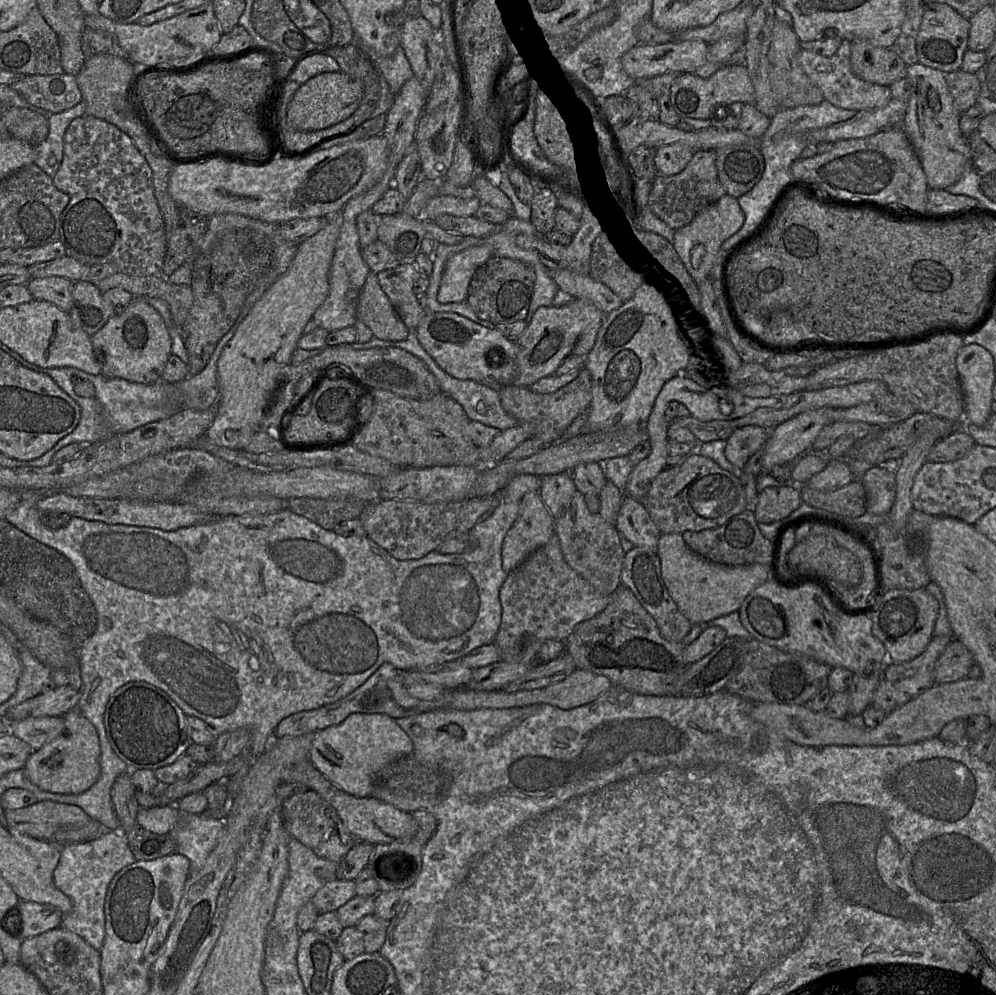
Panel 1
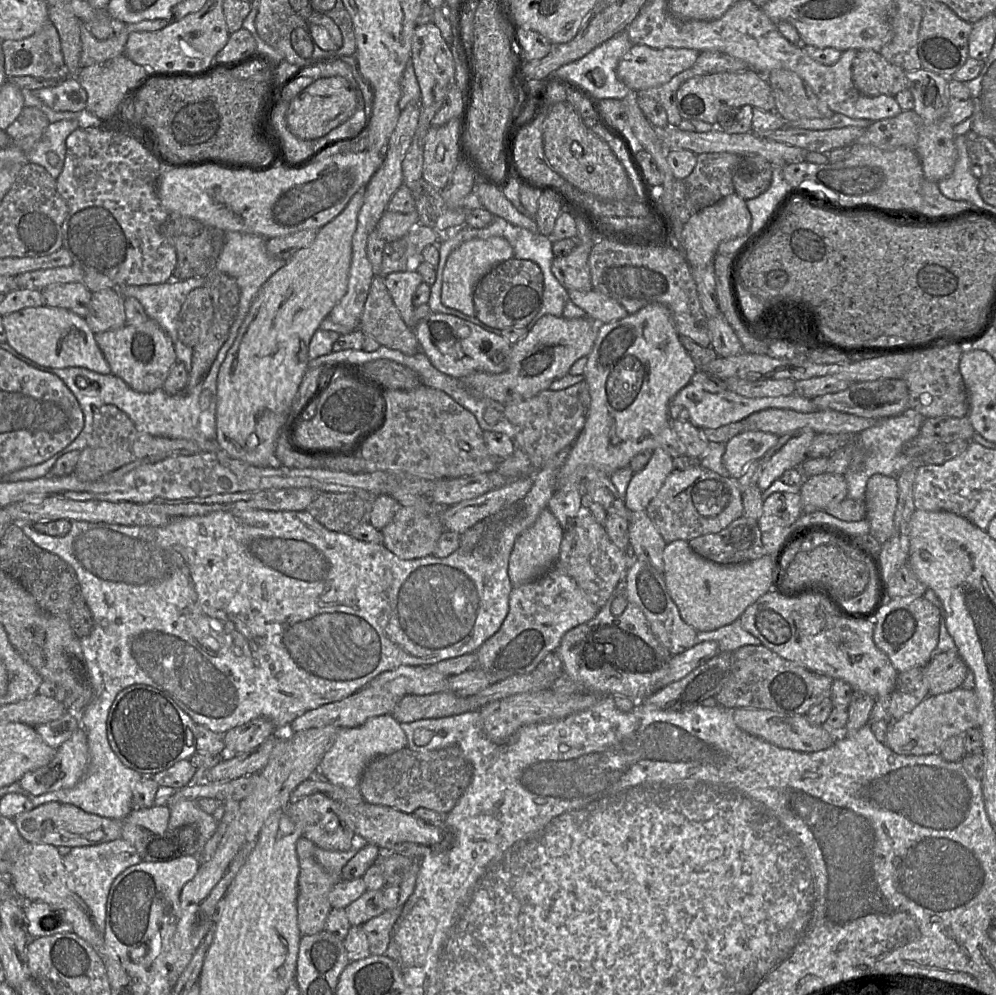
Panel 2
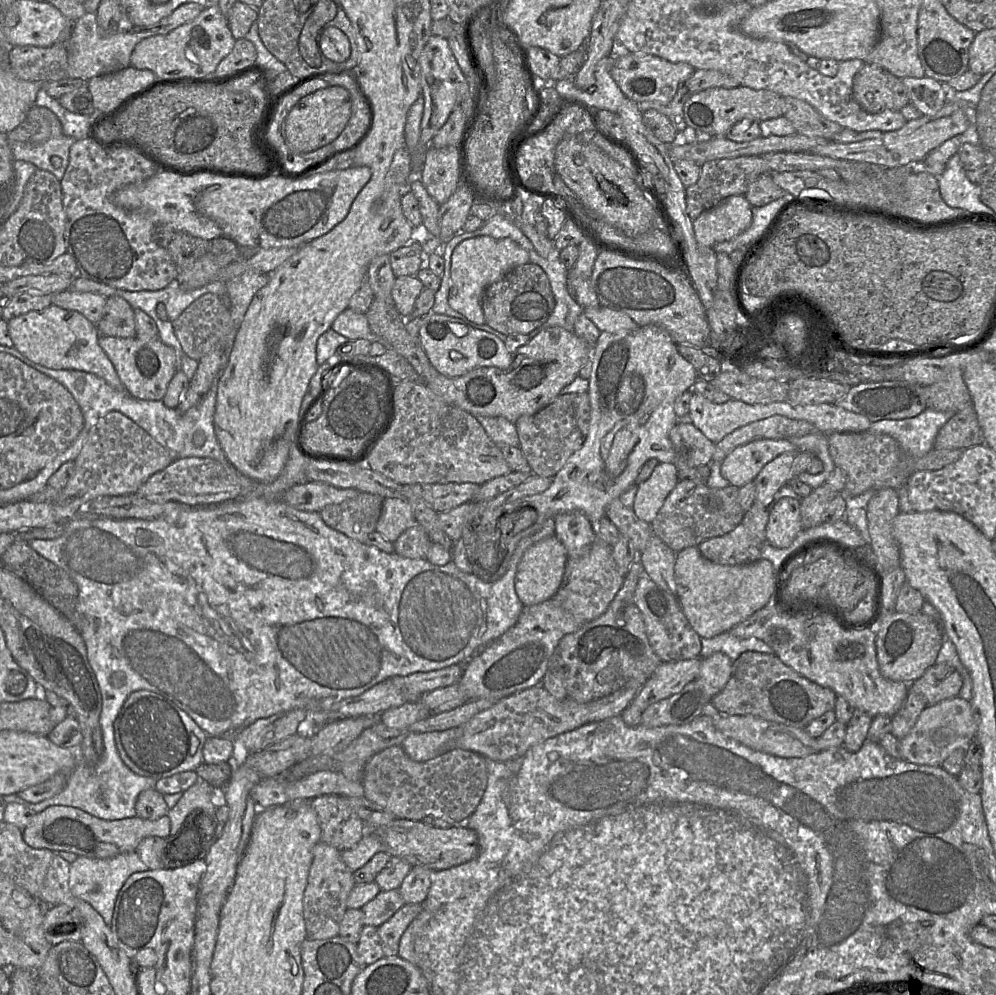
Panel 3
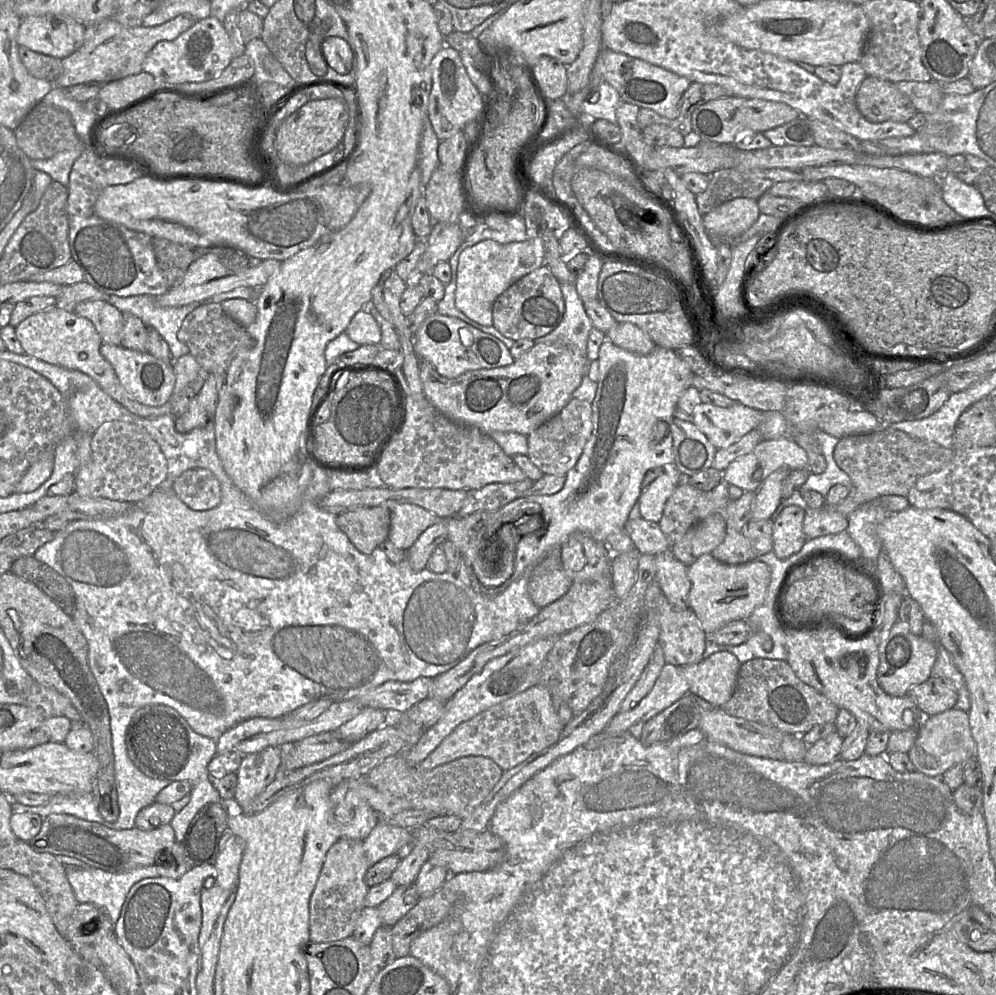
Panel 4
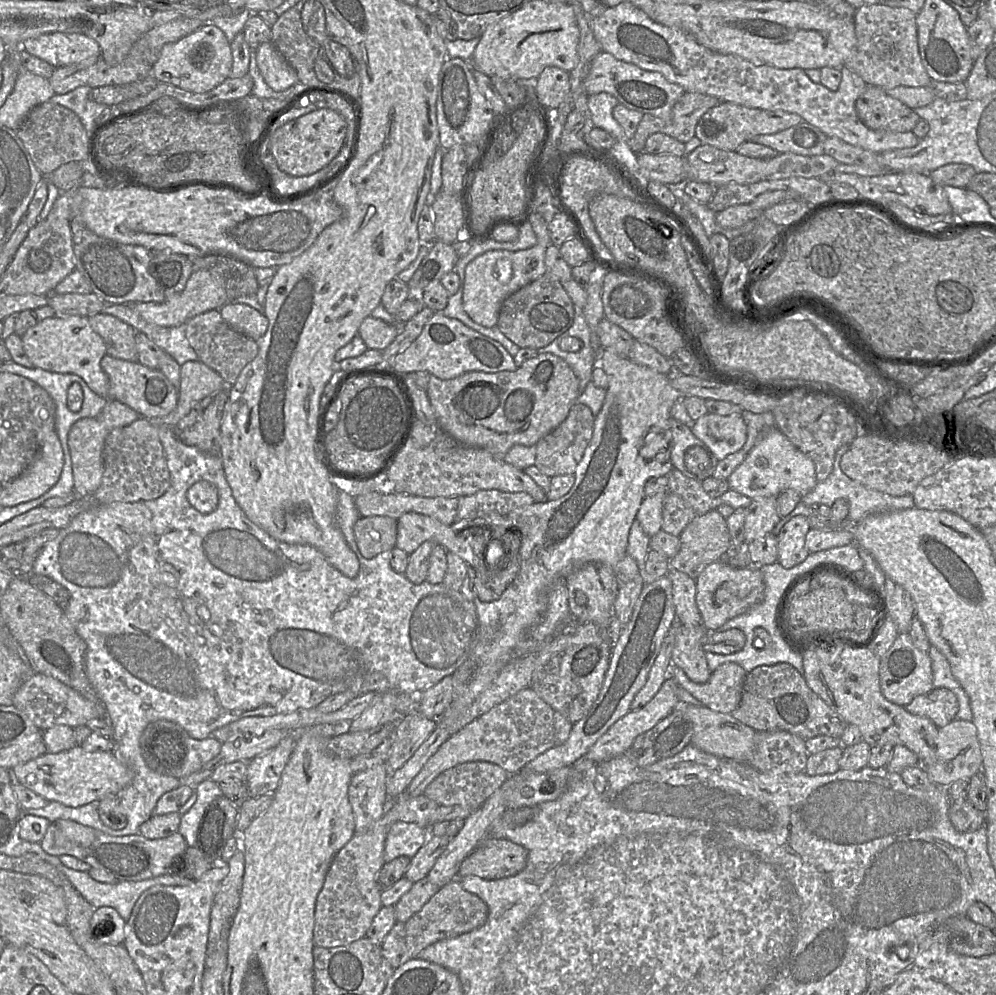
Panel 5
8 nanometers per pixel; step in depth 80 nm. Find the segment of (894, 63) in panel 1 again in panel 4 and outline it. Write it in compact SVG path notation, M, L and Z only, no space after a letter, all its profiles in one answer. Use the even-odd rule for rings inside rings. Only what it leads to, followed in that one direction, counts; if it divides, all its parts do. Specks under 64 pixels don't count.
M866 76L860 84L856 105L863 117L872 123L908 123L918 112L910 99L899 91L896 83L873 76Z

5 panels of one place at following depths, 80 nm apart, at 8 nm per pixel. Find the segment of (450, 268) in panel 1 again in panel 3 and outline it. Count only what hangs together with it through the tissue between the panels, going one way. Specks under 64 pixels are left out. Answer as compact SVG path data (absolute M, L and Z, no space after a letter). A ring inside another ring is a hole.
M481 236L462 241L453 251L448 303L452 309L477 324L485 324L482 296L485 289L515 267L529 262L529 253L510 238Z

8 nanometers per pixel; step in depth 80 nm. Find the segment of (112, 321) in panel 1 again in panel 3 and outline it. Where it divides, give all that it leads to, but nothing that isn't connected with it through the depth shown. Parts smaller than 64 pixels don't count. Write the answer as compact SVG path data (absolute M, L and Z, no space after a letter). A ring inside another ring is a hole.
M100 335L98 344L113 364L115 371L132 396L141 400L163 401L167 387L176 372L173 348L158 339L118 338Z

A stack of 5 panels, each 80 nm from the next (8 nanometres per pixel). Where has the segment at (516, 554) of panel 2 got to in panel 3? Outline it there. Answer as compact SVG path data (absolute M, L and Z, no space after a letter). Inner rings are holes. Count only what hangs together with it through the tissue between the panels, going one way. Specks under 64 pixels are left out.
M555 534L529 546L516 571L515 591L524 606L533 606L552 598L560 589L565 572L567 552Z

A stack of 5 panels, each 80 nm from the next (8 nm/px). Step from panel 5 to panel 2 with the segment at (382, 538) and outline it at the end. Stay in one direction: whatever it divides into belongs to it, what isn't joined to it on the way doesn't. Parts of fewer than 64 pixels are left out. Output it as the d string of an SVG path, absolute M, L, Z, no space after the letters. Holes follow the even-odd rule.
M358 490L325 492L307 507L307 512L326 529L349 534L360 524L368 524L377 495Z

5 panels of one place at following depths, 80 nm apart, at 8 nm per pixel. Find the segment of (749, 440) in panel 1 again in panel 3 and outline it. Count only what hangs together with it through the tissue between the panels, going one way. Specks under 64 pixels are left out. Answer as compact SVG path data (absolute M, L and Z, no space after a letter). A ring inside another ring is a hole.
M758 439L735 448L721 464L721 474L736 487L753 482L761 469L777 456L799 452L791 439Z

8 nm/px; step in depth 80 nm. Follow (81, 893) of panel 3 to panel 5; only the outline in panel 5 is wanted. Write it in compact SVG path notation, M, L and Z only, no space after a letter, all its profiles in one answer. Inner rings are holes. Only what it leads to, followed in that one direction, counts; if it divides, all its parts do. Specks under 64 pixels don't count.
M45 852L45 857L43 860L50 863L54 867L56 867L59 871L61 871L70 880L75 889L82 895L82 897L88 903L92 904L95 908L99 907L114 908L122 917L122 919L126 921L130 917L135 903L144 893L144 891L146 891L148 888L153 887L155 885L176 886L176 885L187 885L191 883L191 880L185 878L184 875L180 873L180 871L183 870L176 870L175 872L143 881L119 880L113 884L102 883L93 879L88 872L74 870L63 865L58 856L53 856Z

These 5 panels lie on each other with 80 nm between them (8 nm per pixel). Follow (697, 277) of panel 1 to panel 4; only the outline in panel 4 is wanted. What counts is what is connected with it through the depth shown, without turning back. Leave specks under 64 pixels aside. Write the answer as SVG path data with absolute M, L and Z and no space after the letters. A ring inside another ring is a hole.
M735 198L703 215L709 236L736 238L748 230L760 215L756 200Z

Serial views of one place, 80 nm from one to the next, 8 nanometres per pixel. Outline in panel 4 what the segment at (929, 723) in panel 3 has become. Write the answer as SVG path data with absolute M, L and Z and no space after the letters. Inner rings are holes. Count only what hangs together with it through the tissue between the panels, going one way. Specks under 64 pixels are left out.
M952 708L940 714L926 717L917 732L915 742L908 752L910 761L916 770L931 777L941 777L955 765L963 765L969 758L975 756L976 746L967 712Z

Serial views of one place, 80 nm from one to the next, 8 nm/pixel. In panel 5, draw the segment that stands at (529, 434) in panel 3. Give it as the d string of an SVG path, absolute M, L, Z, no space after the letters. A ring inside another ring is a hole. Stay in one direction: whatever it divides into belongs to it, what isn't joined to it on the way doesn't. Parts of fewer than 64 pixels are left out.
M576 402L567 418L552 432L541 438L535 445L535 466L549 478L562 475L574 475L577 465L592 438L594 416L590 408Z

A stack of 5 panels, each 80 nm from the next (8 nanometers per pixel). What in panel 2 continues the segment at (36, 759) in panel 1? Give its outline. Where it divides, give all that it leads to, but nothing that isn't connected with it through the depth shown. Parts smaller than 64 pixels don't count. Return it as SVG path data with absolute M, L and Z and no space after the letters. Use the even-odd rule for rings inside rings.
M82 727L77 728L72 736L57 749L53 759L45 766L27 772L20 779L21 788L29 794L38 796L75 786L85 775L89 760L87 734Z

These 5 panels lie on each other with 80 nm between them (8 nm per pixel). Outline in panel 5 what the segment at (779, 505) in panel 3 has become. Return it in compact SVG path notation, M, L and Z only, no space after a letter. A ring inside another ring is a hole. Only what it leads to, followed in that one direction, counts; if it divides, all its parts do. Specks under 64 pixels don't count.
M803 515L791 517L779 530L778 562L782 567L791 569L808 557L806 535L810 530L808 518Z

